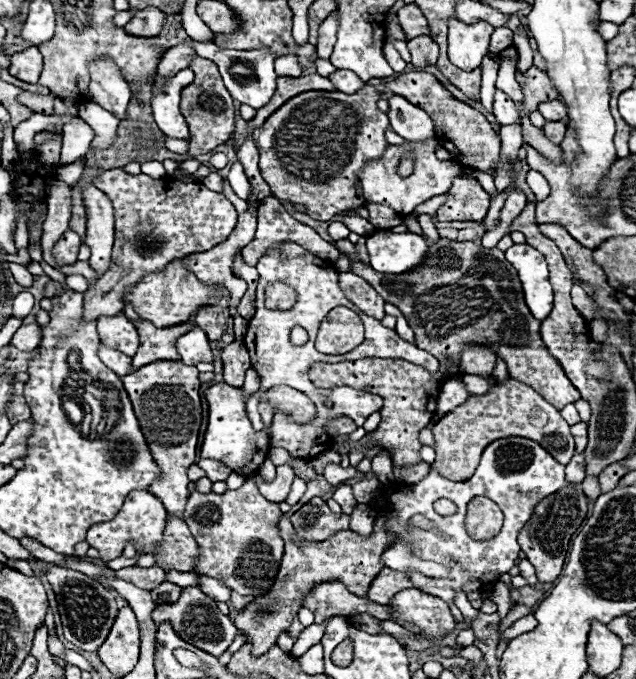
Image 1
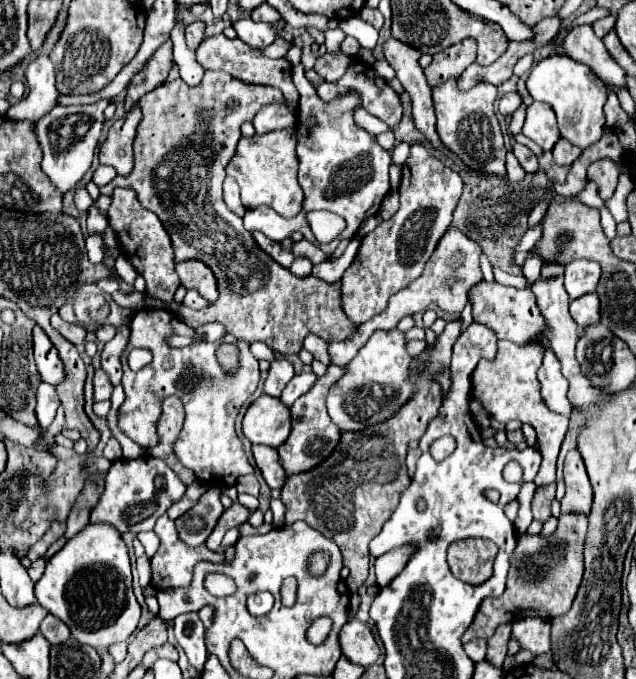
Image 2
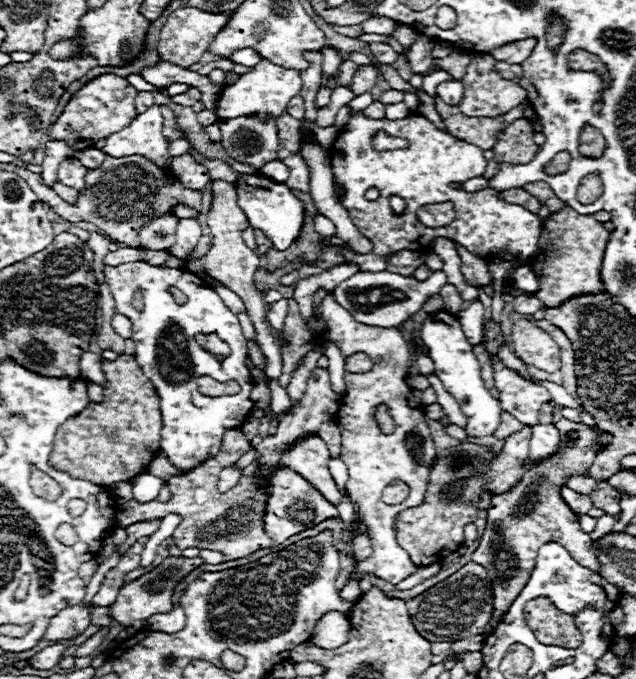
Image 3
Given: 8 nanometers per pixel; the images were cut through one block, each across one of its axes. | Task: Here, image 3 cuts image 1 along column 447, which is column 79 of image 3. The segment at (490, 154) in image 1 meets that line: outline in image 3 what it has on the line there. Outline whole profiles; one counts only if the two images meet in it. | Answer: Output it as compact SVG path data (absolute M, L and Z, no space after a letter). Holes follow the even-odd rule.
M116 74L96 76L94 80L86 82L78 92L72 94L72 98L64 106L64 112L60 114L60 118L52 124L50 138L66 140L76 150L90 148L96 140L118 132L122 126L126 126L126 124L130 124L130 120L134 120L136 94L138 94L138 90Z

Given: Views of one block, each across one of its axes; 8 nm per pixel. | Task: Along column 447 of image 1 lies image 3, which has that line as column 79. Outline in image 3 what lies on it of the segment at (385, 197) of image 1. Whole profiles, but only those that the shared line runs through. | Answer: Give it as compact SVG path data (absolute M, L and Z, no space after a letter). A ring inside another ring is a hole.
M68 158L58 166L58 182L70 188L76 188L76 192L86 190L84 176L86 176L86 168L74 158Z

